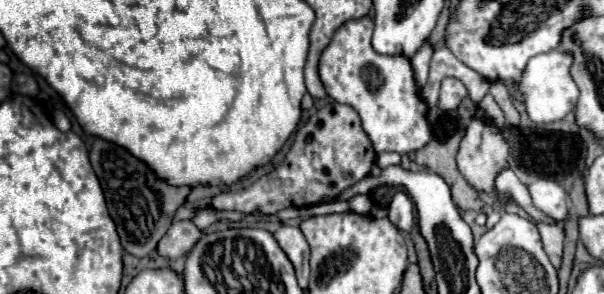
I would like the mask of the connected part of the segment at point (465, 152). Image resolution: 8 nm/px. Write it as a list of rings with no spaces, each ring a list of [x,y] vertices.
[[[476,103],[476,115],[466,127],[466,135],[460,143],[458,155],[458,169],[466,177],[466,181],[476,189],[476,191],[492,191],[494,189],[494,177],[500,169],[508,167],[508,141],[504,135],[494,127],[490,121],[486,121],[486,111]]]

